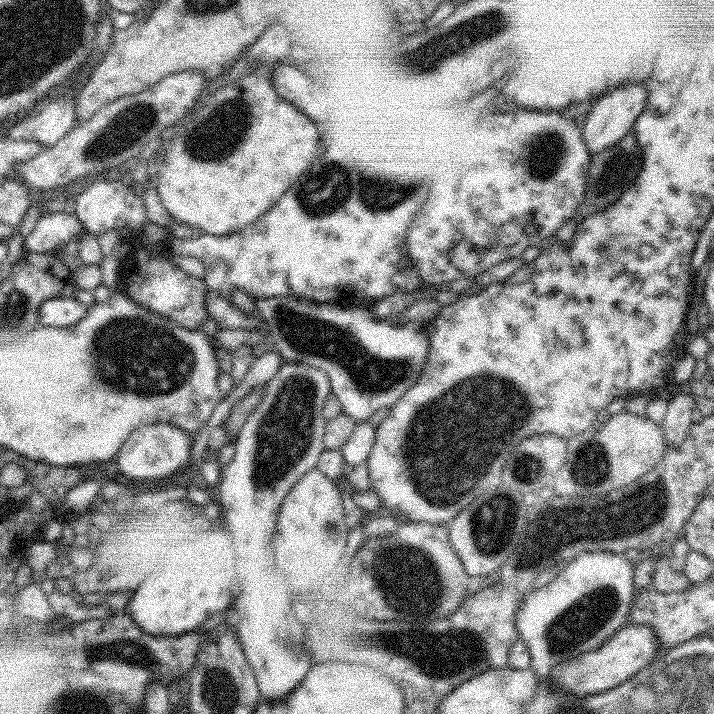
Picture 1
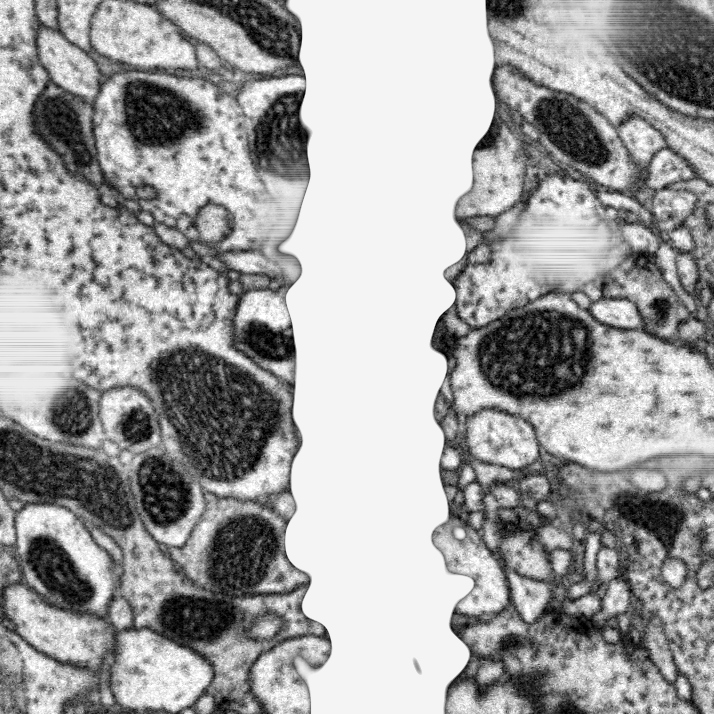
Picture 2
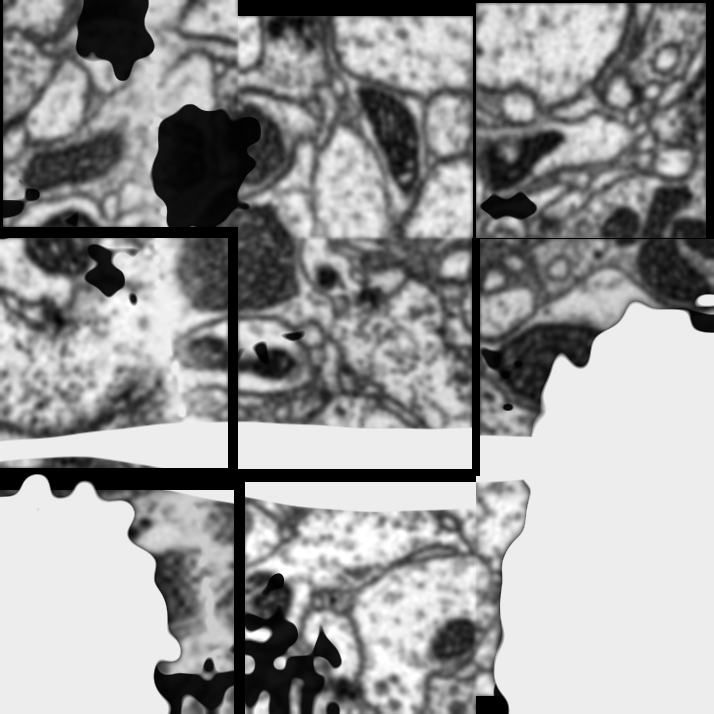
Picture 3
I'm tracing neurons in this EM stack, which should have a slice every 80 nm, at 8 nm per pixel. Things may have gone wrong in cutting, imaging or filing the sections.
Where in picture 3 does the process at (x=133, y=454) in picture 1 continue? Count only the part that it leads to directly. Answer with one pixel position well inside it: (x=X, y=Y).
(x=497, y=314)

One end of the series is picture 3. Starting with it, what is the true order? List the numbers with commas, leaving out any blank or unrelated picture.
3, 2, 1

